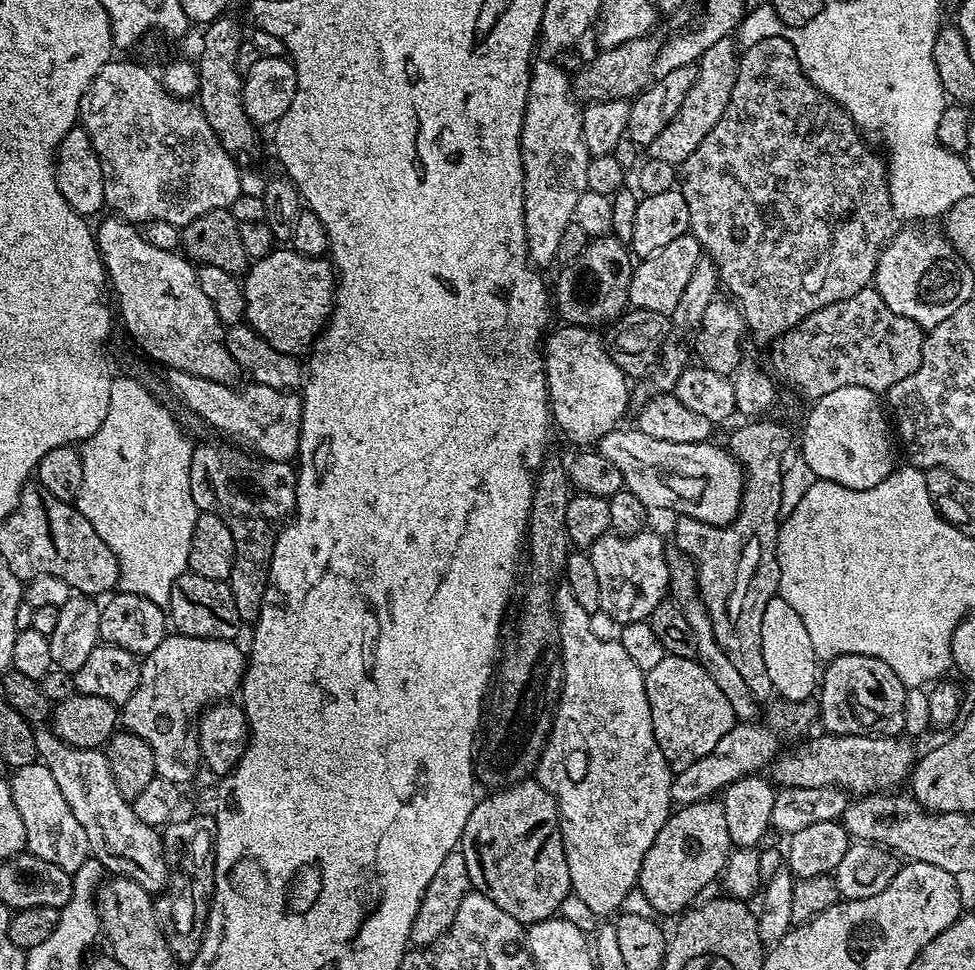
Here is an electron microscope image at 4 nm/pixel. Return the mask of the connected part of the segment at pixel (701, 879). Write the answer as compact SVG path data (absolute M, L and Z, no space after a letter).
M709 798L677 807L662 830L658 830L658 838L646 850L646 858L642 858L638 891L646 894L653 913L675 917L697 903L699 892L721 879L733 851L726 810L719 799Z

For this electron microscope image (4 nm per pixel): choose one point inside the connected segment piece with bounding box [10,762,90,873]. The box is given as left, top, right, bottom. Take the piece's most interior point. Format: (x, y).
(50, 830)

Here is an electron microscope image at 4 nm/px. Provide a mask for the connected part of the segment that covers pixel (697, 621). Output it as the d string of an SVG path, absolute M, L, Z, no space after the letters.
M679 550L673 551L667 559L671 580L670 592L680 607L683 608L686 614L686 622L690 622L690 630L694 630L696 659L700 661L700 665L706 670L706 674L710 674L710 678L714 678L718 690L722 690L722 694L726 694L726 702L730 702L730 710L734 710L737 721L755 721L757 719L755 716L759 714L760 708L762 708L761 701L756 700L754 694L750 694L750 690L746 687L746 681L738 675L738 669L730 663L730 658L726 658L724 647L714 638L712 619L708 617L708 610L704 607L703 599L698 595L698 577L695 564Z

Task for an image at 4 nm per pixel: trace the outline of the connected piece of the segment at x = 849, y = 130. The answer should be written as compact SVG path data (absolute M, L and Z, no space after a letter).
M765 35L762 40L758 41L757 44L752 44L748 48L748 53L739 57L739 68L737 70L737 80L734 82L733 92L730 94L730 100L726 104L725 113L722 114L722 118L719 118L718 124L710 130L710 134L707 134L706 138L702 139L702 144L698 146L696 150L682 165L682 179L679 181L679 191L683 192L686 198L686 204L690 210L690 232L691 235L695 236L696 241L700 243L701 249L711 259L715 260L720 269L720 279L725 289L729 288L733 292L731 295L738 301L743 313L745 324L752 320L752 324L747 327L747 331L750 333L754 328L756 331L751 333L751 339L754 341L758 336L760 339L756 341L757 345L768 346L780 337L783 332L789 332L794 326L798 326L806 319L810 314L814 314L818 310L822 310L822 306L830 306L834 302L842 302L846 298L850 298L854 294L858 294L858 290L869 287L873 283L876 274L876 260L880 256L880 249L885 247L889 243L888 231L892 228L892 220L894 221L894 213L892 210L892 199L890 198L890 190L888 189L888 165L885 157L880 156L867 144L866 141L860 137L860 132L856 129L856 124L847 116L845 109L841 105L837 104L831 96L824 95L823 92L817 90L816 87L806 78L806 74L802 70L802 66L798 62L794 46L788 41L787 37L781 35Z

